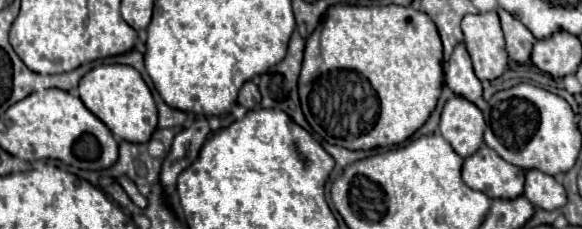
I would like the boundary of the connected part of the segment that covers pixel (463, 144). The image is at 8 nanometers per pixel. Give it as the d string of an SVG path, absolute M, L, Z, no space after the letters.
M454 95L446 101L440 119L444 139L460 157L470 157L484 145L484 117L482 111L468 99Z

